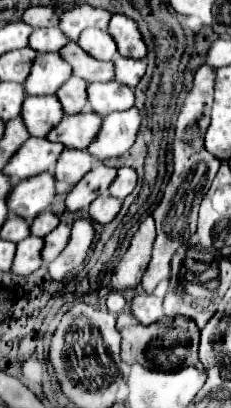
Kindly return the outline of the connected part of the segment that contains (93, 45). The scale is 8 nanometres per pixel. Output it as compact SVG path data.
M86 29L80 35L78 45L82 45L90 57L98 57L98 61L110 61L116 55L116 43L106 31L100 29Z

